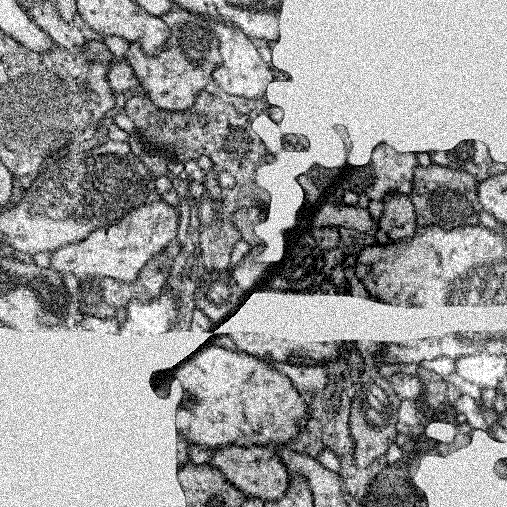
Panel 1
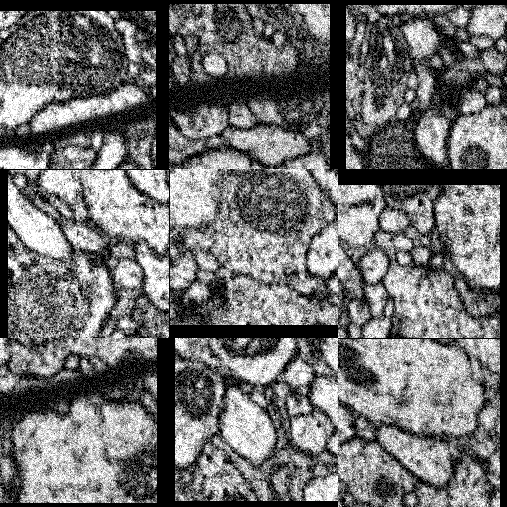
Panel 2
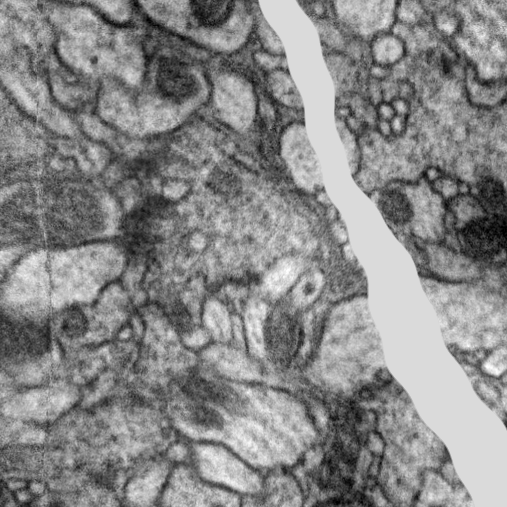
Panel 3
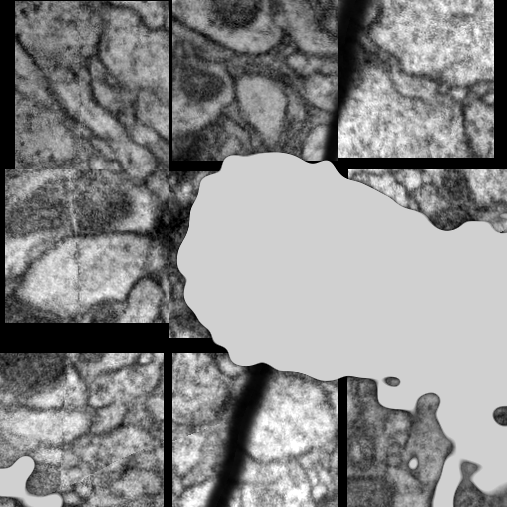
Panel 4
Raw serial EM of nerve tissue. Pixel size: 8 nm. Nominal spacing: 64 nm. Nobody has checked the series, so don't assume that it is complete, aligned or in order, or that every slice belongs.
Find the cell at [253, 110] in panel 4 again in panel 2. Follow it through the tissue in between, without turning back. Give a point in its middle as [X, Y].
[248, 430]

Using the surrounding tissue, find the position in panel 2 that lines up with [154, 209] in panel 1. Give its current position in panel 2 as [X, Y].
[135, 88]

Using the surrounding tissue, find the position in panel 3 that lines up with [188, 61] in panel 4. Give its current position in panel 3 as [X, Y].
[166, 64]

